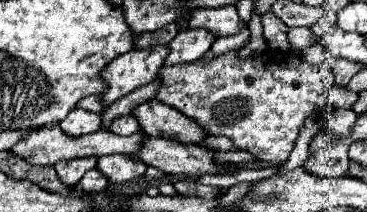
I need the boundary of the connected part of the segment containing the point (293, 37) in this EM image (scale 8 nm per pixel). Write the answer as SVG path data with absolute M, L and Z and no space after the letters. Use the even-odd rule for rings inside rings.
M300 27L300 29L288 29L288 41L292 45L292 49L306 49L310 45L314 45L316 41L320 41L318 37L314 37L314 33L308 27Z

